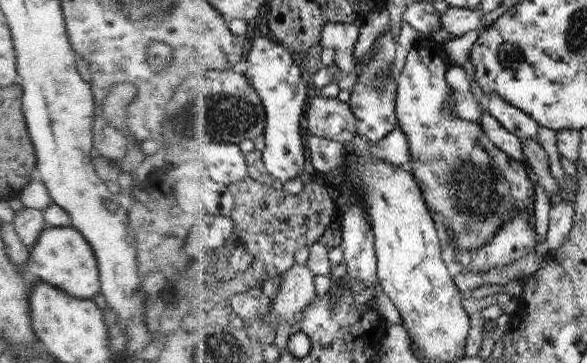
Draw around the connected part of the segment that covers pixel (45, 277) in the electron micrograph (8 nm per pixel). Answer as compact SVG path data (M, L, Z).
M47 225L35 244L31 246L31 256L27 261L27 270L43 282L64 290L67 294L79 298L92 299L100 291L98 264L91 245L73 226L53 227Z

